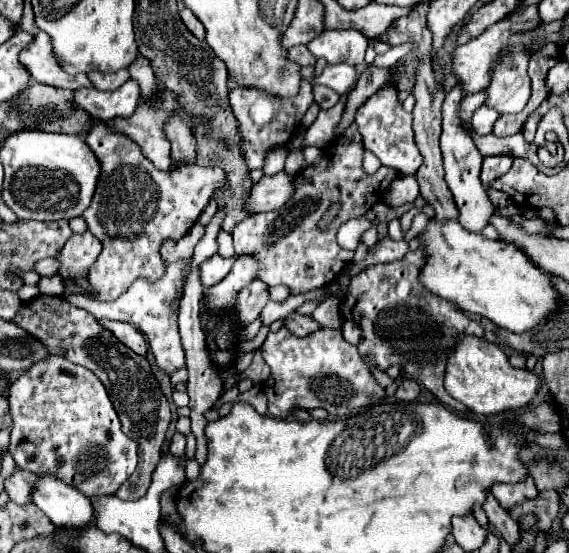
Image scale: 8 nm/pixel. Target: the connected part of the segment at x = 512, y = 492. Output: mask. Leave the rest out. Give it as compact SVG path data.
M528 476L528 480L524 480L520 484L494 484L492 494L502 504L502 508L510 510L512 506L522 504L526 498L534 498L538 494L538 490L536 490L532 476Z

